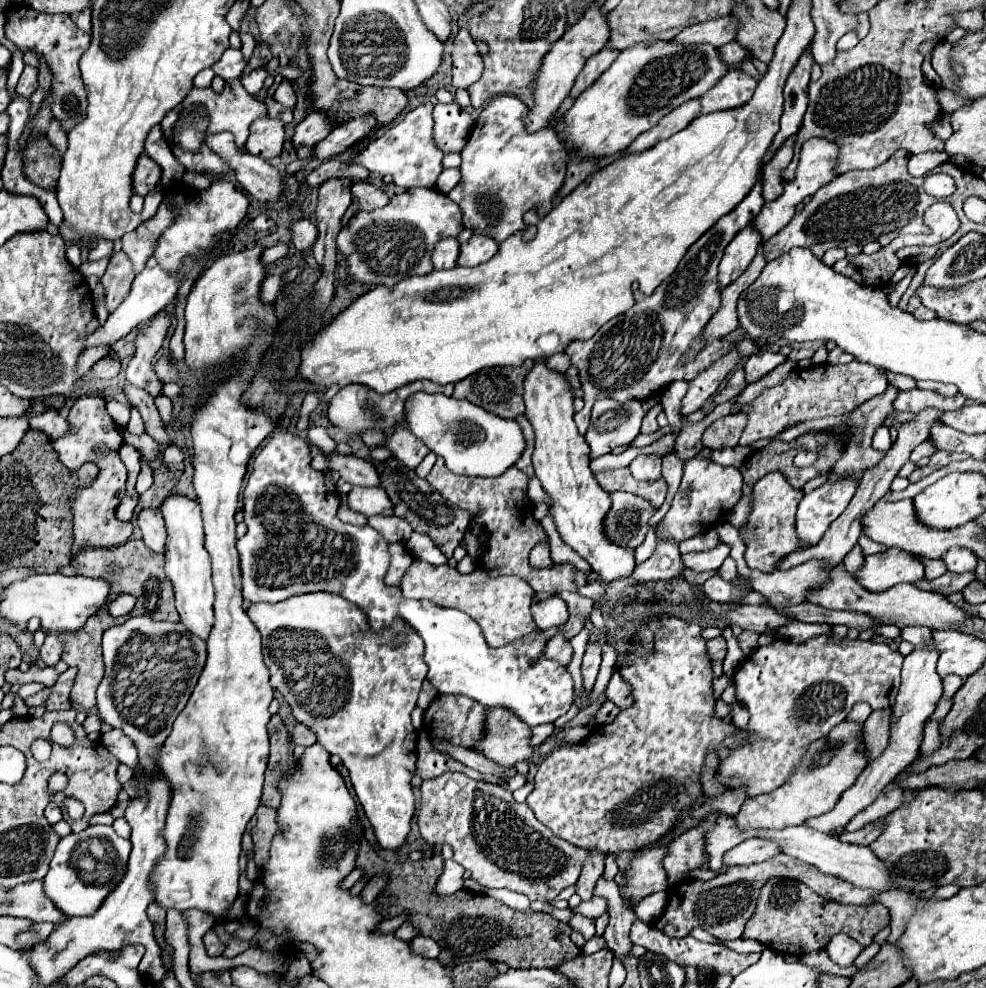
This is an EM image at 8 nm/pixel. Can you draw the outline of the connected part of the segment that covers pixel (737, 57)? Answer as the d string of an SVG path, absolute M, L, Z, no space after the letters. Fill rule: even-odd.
M736 40L720 46L718 52L720 52L720 60L724 62L724 66L726 66L728 70L740 68L740 64L744 62L744 58L750 58L750 56L752 56L752 54L748 52L748 48L744 48L744 46L742 46L740 42L736 42Z

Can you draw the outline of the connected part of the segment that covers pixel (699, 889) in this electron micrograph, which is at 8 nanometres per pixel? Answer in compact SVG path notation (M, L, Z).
M780 853L760 864L730 866L724 874L718 874L708 882L686 878L678 884L672 884L668 888L668 904L664 908L664 914L660 920L658 918L654 920L654 926L672 938L684 938L692 932L692 928L704 928L706 932L710 932L720 940L736 940L742 936L748 918L756 910L762 886L772 878L800 880L820 896L826 896L828 900L840 904L856 904L856 906L870 904L872 896L876 896L876 892L868 892L866 888L856 888L854 884L844 884L842 880L824 876L820 870L812 868L810 864L804 864L800 860Z

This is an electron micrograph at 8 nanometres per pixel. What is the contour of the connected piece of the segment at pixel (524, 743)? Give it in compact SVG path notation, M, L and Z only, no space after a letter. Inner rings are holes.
M492 708L488 712L486 736L476 746L476 752L510 768L520 760L530 762L534 748L528 740L530 728L522 720L516 720L516 716L512 716L512 712L504 712L504 708Z

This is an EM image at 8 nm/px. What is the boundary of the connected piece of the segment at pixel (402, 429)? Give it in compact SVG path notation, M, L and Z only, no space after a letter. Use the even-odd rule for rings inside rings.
M398 426L392 436L388 436L386 440L386 448L390 448L394 452L394 456L408 468L416 468L424 456L430 452L426 448L426 444L422 440L418 440L410 430L406 430L406 426Z

